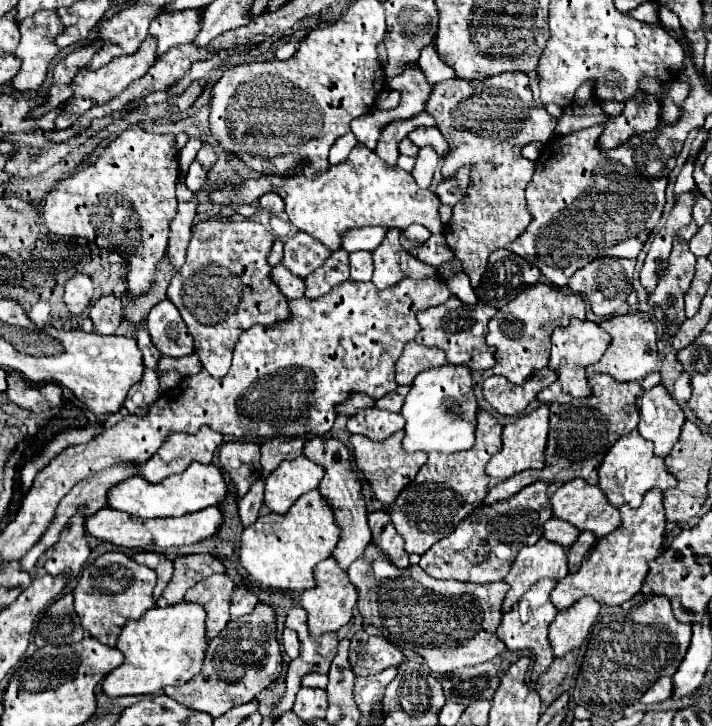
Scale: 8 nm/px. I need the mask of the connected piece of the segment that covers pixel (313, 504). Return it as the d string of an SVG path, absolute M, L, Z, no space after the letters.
M311 490L303 494L287 514L279 516L271 512L245 528L239 544L239 560L251 578L265 590L307 590L315 586L313 568L329 558L337 540L339 528L335 526L329 504L317 490Z

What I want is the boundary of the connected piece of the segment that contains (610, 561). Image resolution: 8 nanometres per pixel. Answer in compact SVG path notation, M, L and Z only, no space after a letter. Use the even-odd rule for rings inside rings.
M655 488L645 494L643 504L639 508L635 510L629 506L619 508L621 526L611 534L597 538L587 552L589 558L583 560L579 570L557 582L555 590L551 592L551 602L557 606L557 610L567 610L583 596L591 596L605 606L621 606L623 602L639 594L641 584L649 572L647 562L659 554L659 548L663 544L663 530L667 520L661 496L663 492Z

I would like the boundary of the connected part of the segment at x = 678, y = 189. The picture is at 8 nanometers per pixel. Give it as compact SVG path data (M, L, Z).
M693 158L683 166L683 170L679 172L677 176L677 182L675 182L675 200L683 194L683 192L689 192L691 188L695 188L695 182L693 182Z

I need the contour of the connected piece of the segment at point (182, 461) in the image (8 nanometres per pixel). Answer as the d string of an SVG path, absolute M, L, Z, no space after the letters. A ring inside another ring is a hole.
M203 426L197 434L185 434L185 432L171 432L159 452L147 460L143 466L143 476L147 482L161 482L171 474L183 472L193 460L201 464L209 464L215 448L223 442L223 434L211 430L209 426Z

